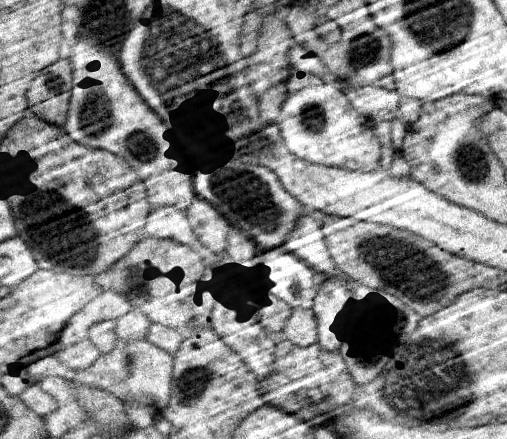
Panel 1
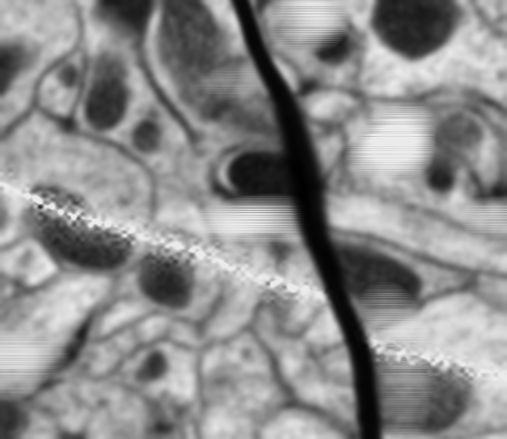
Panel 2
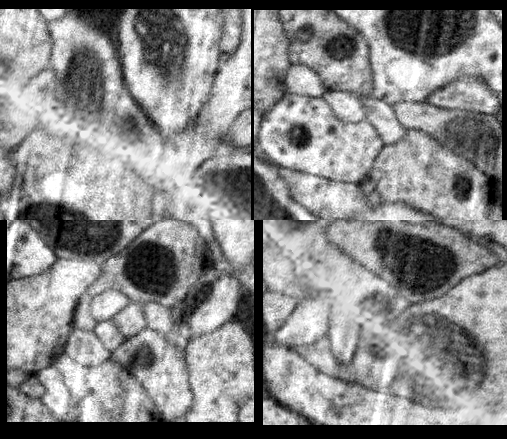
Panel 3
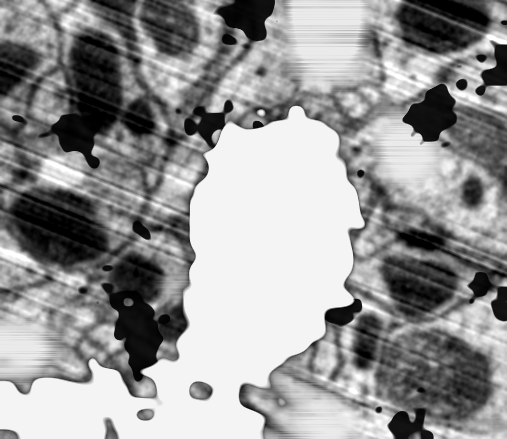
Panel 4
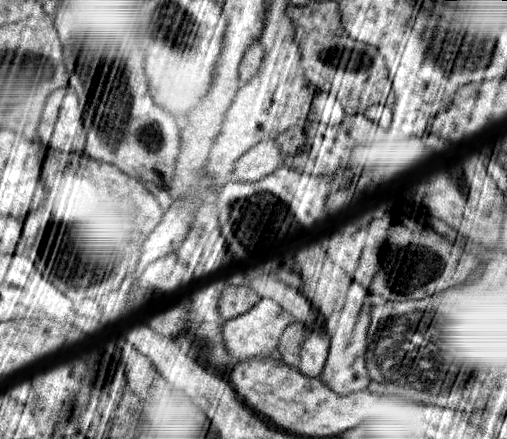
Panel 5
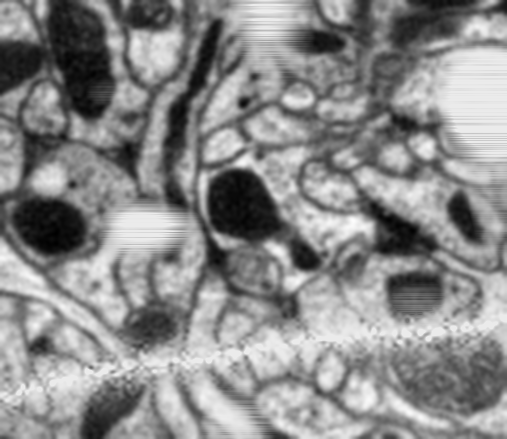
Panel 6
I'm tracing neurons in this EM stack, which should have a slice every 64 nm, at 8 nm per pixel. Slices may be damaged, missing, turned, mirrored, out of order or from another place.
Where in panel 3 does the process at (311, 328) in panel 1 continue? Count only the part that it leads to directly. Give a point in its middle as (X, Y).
(309, 322)

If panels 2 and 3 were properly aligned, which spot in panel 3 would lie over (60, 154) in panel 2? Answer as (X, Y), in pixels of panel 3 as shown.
(65, 173)

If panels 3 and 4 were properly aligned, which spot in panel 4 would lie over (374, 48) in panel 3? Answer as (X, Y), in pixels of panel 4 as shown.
(387, 44)

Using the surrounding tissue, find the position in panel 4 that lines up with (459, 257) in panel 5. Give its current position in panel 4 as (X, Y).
(469, 274)

